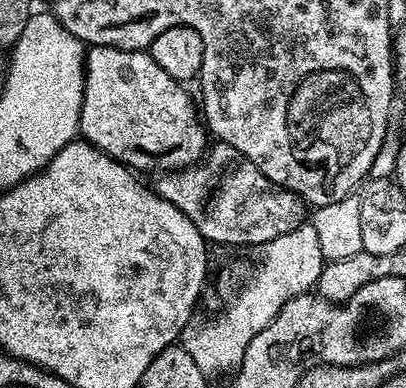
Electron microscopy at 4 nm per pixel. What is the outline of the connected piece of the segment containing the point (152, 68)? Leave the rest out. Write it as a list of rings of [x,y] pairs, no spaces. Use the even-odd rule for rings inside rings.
[[[92,46],[85,51],[84,65],[86,67],[86,84],[84,86],[84,100],[82,101],[82,111],[80,112],[80,124],[78,125],[81,137],[100,152],[104,152],[108,156],[112,156],[118,162],[122,162],[127,168],[141,172],[141,170],[154,170],[153,172],[169,172],[172,170],[183,170],[185,166],[192,166],[195,162],[202,159],[202,155],[208,149],[208,131],[204,125],[203,119],[200,117],[199,109],[190,100],[190,94],[183,83],[177,82],[172,76],[168,76],[168,72],[164,72],[164,68],[160,68],[160,64],[156,64],[156,60],[152,60],[152,56],[146,50],[121,50],[120,48],[112,48],[111,46]]]

